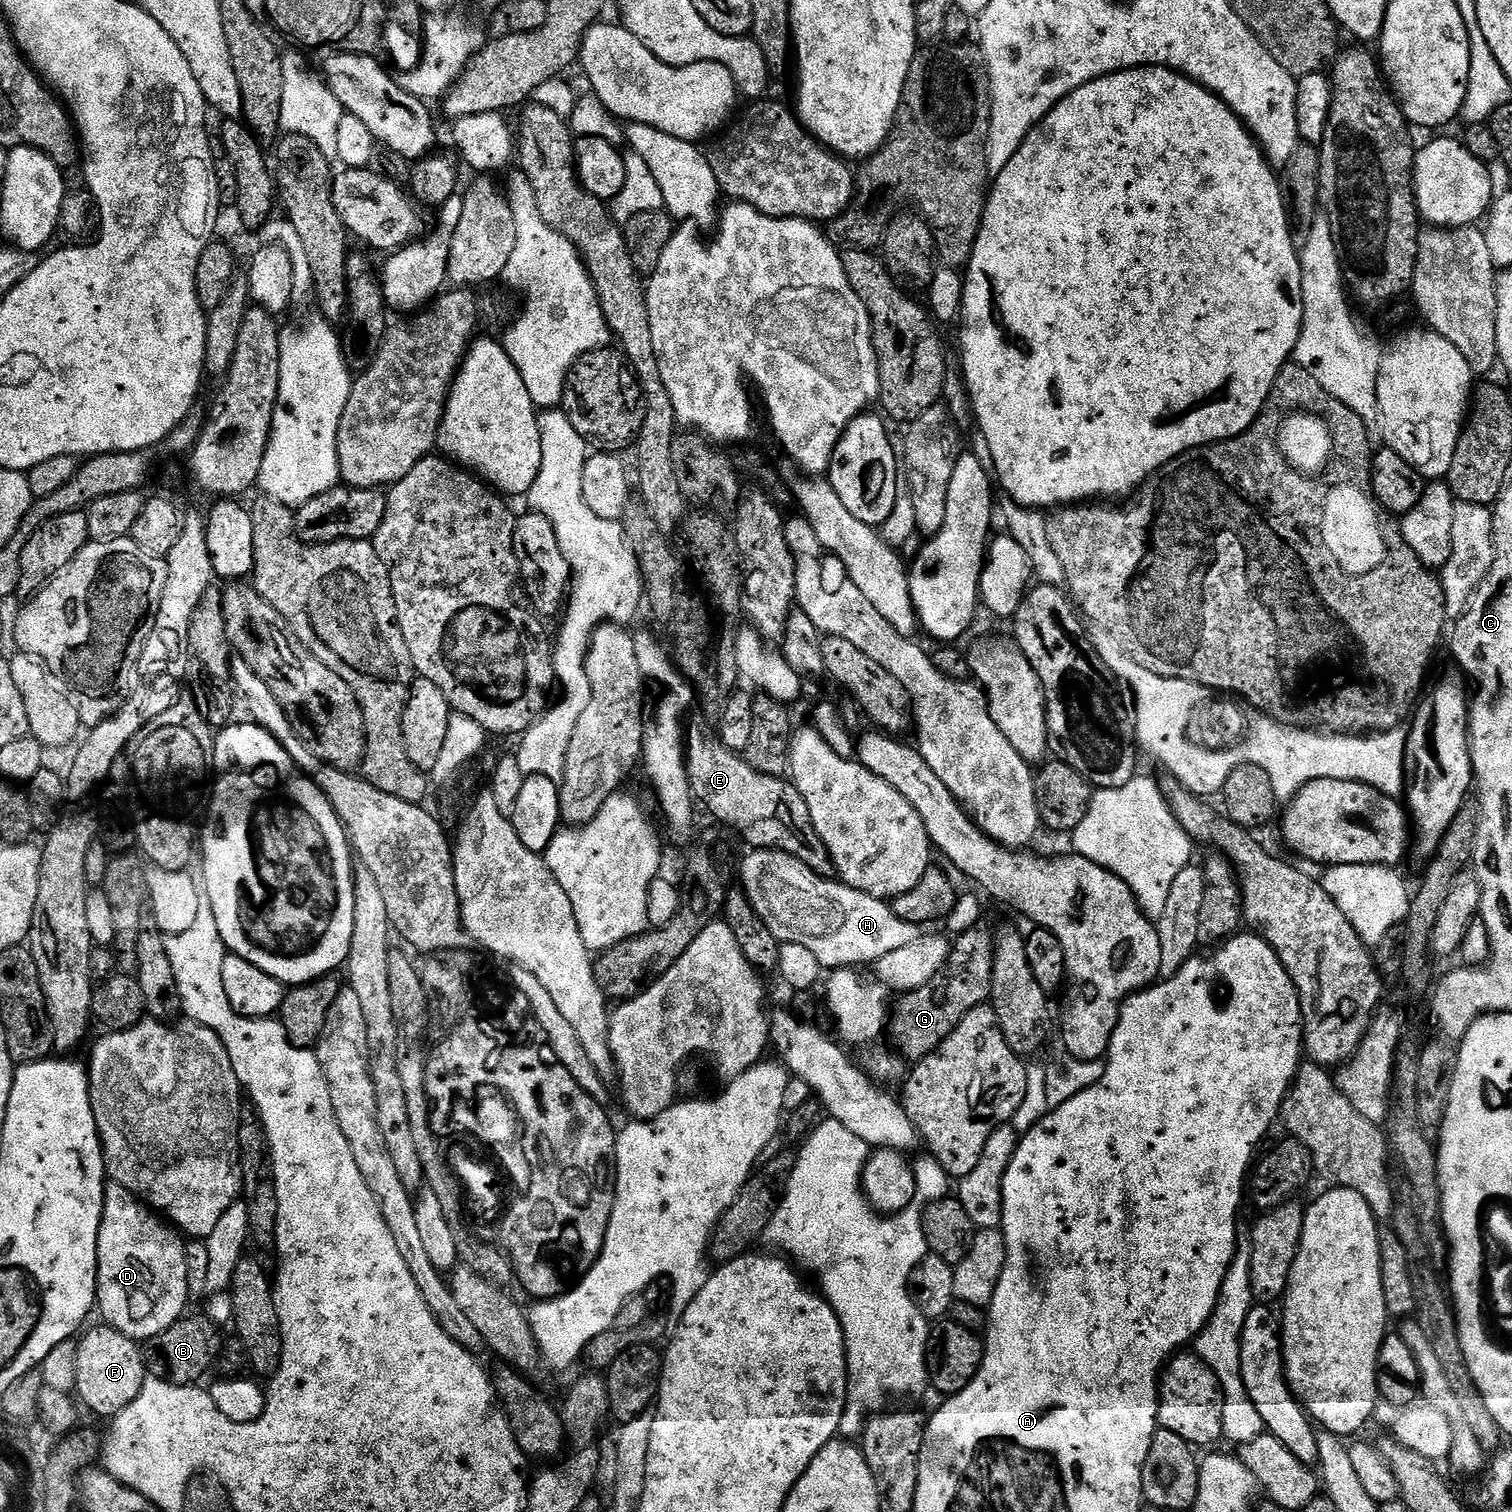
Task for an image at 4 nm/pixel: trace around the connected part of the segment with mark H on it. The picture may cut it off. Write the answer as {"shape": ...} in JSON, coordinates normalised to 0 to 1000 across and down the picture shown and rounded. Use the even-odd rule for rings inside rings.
{"shape":[[[501,561],[494,564],[495,566],[489,571],[489,585],[495,598],[504,607],[505,612],[512,618],[512,620],[519,624],[527,624],[537,629],[541,634],[543,641],[566,640],[569,638],[579,638],[589,628],[597,628],[597,626],[602,626],[608,621],[610,616],[602,610],[597,610],[590,604],[589,600],[579,593],[573,591],[570,589],[565,589],[553,581],[542,579],[536,573],[528,570],[522,565],[517,565],[515,562]]]}

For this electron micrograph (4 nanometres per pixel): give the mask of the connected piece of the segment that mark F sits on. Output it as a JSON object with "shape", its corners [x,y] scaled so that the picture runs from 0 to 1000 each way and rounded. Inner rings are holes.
{"shape":[[[59,878],[52,884],[50,923],[56,932],[58,931],[66,937],[75,938],[81,933],[83,933],[83,930],[86,930],[89,925],[91,925],[97,912],[97,903],[93,890],[91,887],[87,886],[77,878],[65,878]]]}

